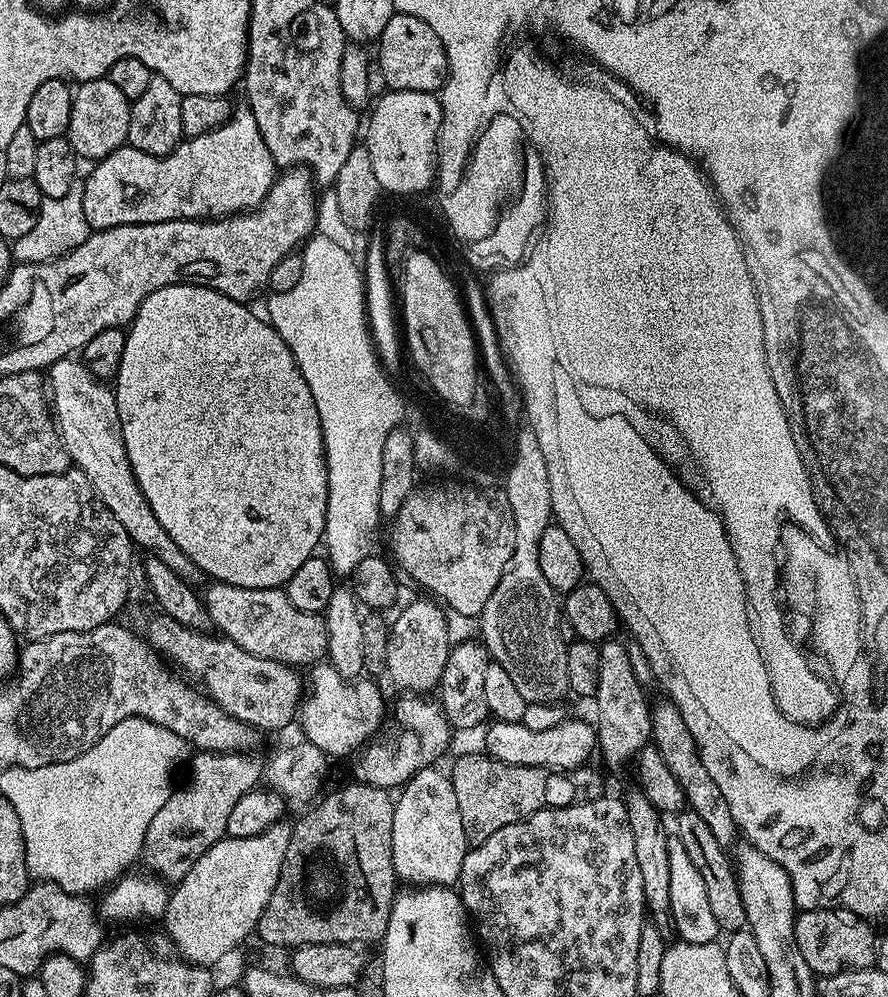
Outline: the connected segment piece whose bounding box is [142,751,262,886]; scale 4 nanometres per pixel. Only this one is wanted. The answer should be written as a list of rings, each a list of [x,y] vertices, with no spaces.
[[[197,751],[195,755],[188,781],[181,788],[179,785],[166,806],[154,814],[154,822],[150,822],[144,839],[142,860],[148,863],[147,871],[172,886],[186,878],[190,866],[194,866],[214,842],[224,839],[230,810],[234,810],[242,794],[252,791],[262,780],[262,760],[256,754]]]

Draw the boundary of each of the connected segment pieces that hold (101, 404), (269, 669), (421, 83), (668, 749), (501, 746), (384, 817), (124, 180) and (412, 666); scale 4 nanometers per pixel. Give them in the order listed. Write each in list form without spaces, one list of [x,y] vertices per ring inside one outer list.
[[[80,358],[54,362],[46,372],[46,388],[50,393],[50,411],[68,451],[69,461],[80,468],[82,474],[86,474],[94,494],[103,502],[106,510],[110,510],[110,514],[122,522],[133,545],[137,549],[145,548],[145,553],[161,559],[184,581],[195,581],[195,576],[201,575],[200,568],[194,566],[194,562],[190,562],[190,558],[178,550],[174,538],[162,530],[162,522],[158,522],[154,510],[150,510],[150,502],[146,502],[146,494],[142,494],[134,478],[134,470],[122,442],[115,391],[105,381],[99,380]]]
[[[163,614],[155,615],[141,618],[139,635],[165,661],[177,660],[181,668],[179,671],[195,681],[226,714],[265,733],[276,732],[279,728],[286,727],[291,720],[293,723],[297,719],[298,705],[302,699],[302,676],[296,673],[299,671],[295,667],[279,660],[258,658],[219,634],[188,629],[179,625],[174,618]]]
[[[394,15],[386,22],[386,30],[382,30],[378,41],[380,57],[378,63],[382,70],[385,89],[414,90],[415,92],[439,93],[444,79],[448,76],[448,59],[446,50],[434,34],[434,30],[422,18]]]
[[[662,700],[657,705],[655,703],[651,709],[653,743],[662,754],[666,766],[670,767],[670,772],[678,778],[679,785],[682,786],[685,803],[713,831],[714,838],[719,845],[724,847],[725,850],[733,847],[736,836],[738,838],[734,816],[730,811],[730,806],[726,803],[726,798],[722,795],[722,790],[718,788],[717,782],[707,773],[706,766],[703,765],[701,756],[698,754],[697,744],[687,728],[681,712],[677,709],[676,704],[669,700]]]
[[[565,718],[558,726],[550,726],[550,730],[530,730],[524,723],[502,722],[492,720],[492,748],[490,754],[494,759],[514,766],[538,766],[550,768],[557,772],[573,772],[575,768],[583,768],[589,762],[592,752],[597,751],[596,729],[584,720]]]
[[[348,782],[345,788],[326,796],[312,806],[317,808],[295,821],[278,886],[262,910],[258,936],[276,948],[295,950],[303,944],[364,946],[367,940],[383,941],[390,922],[392,903],[398,895],[391,856],[393,793],[387,788]]]
[[[247,106],[237,107],[230,119],[213,132],[181,139],[168,156],[155,156],[125,146],[95,161],[91,168],[92,173],[82,180],[82,210],[86,210],[86,222],[92,230],[171,220],[219,220],[241,210],[254,210],[266,198],[278,175],[274,158],[270,158],[270,150],[262,142],[258,122],[254,122],[254,114]]]
[[[435,599],[412,600],[396,616],[392,629],[388,632],[388,645],[384,648],[384,664],[388,667],[388,676],[404,694],[428,694],[439,685],[442,670],[450,651],[448,644],[448,620],[444,617],[445,609]]]

